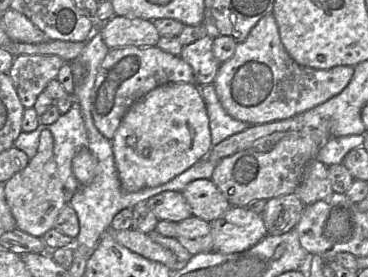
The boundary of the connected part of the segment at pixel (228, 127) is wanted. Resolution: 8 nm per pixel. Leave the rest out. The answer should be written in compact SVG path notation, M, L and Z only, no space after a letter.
M213 84L199 86L199 89L209 118L212 146L252 126L227 114L216 95Z

